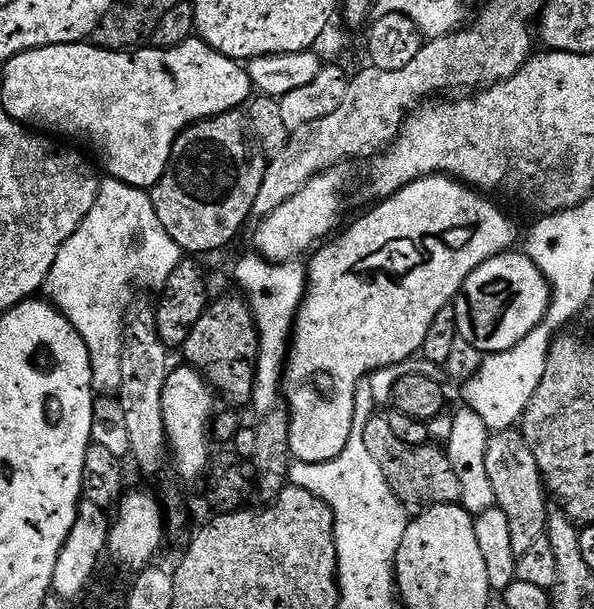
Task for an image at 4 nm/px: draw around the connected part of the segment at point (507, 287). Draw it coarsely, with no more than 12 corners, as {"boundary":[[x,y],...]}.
{"boundary":[[526,253],[499,254],[453,303],[484,356],[541,324],[551,288]]}

